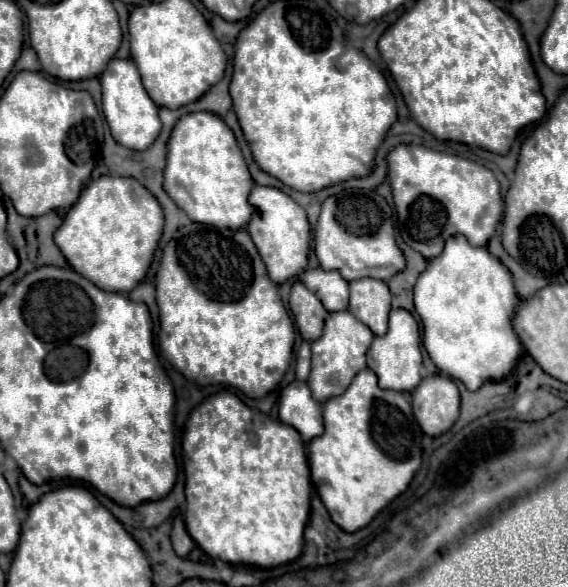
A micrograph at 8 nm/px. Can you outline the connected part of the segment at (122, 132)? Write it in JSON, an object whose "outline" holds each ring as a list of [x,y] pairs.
{"outline":[[[115,57],[101,73],[99,81],[103,87],[103,115],[107,119],[113,139],[131,151],[147,149],[161,133],[161,119],[159,119],[159,107],[151,101],[145,87],[141,85],[141,77],[135,63],[131,59]]]}

